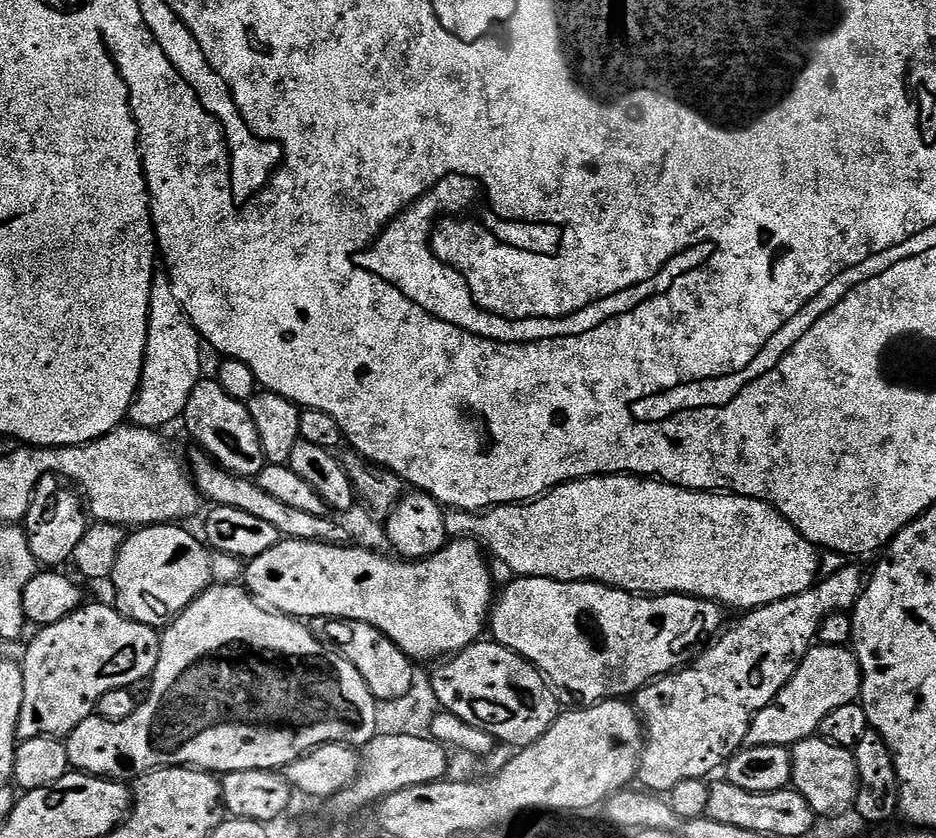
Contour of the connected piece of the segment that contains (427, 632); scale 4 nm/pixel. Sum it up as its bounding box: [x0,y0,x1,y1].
[243,538,494,662]

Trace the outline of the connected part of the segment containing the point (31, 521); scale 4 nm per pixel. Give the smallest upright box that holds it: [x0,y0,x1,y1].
[22,476,90,570]

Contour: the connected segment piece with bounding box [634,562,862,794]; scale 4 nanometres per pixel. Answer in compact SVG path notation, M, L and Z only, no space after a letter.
M859 563L845 564L848 564L845 568L830 573L828 577L825 575L794 598L782 598L773 604L745 611L741 615L744 617L733 624L731 621L719 639L708 646L713 648L705 647L692 665L689 663L677 671L669 672L667 676L653 680L635 693L634 700L642 713L646 733L638 780L645 784L641 785L649 793L667 794L674 790L674 786L678 786L678 782L711 777L711 772L719 773L730 757L745 747L750 722L784 689L786 682L794 678L802 658L806 658L806 654L814 647L824 619L835 612L851 613L855 608L862 591L862 576L860 580L860 568L856 565Z

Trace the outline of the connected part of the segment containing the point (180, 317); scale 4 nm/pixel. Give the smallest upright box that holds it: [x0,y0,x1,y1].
[128,274,202,430]

